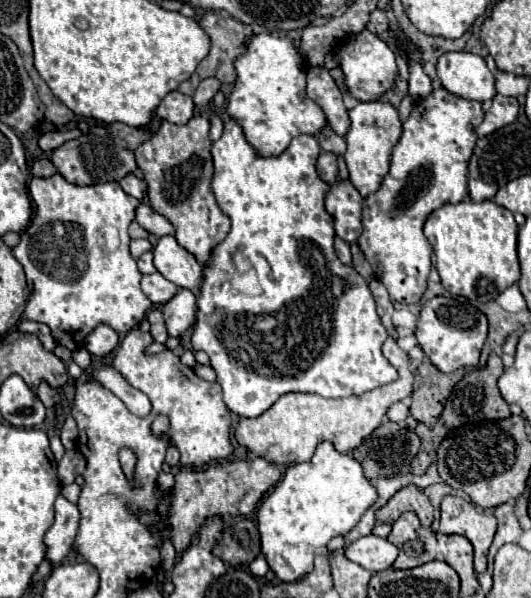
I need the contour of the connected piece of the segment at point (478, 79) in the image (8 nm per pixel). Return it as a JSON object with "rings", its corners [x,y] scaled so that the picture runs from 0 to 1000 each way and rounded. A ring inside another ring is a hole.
{"rings":[[[838,87],[823,104],[823,127],[831,130],[838,151],[846,151],[861,161],[883,164],[883,167],[913,171],[913,167],[925,167],[936,157],[928,120],[917,114],[917,107],[906,94],[887,90],[887,87]]]}

